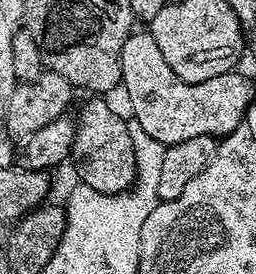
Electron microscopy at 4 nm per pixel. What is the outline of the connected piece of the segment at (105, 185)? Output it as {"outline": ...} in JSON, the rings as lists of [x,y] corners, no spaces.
{"outline":[[[91,97],[87,104],[77,114],[77,126],[75,140],[71,146],[70,162],[75,162],[75,171],[80,175],[82,186],[92,187],[101,193],[118,193],[131,190],[135,181],[135,150],[133,149],[133,137],[129,137],[127,128],[128,120],[122,119],[109,104],[106,98]]]}

